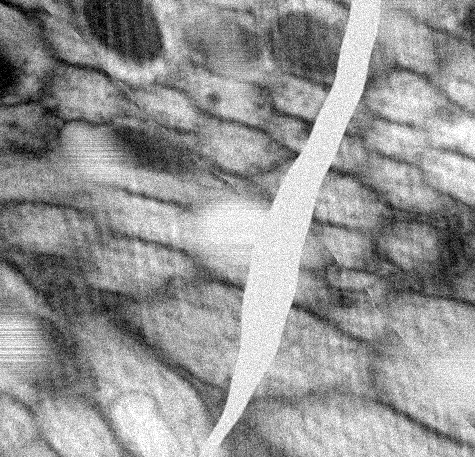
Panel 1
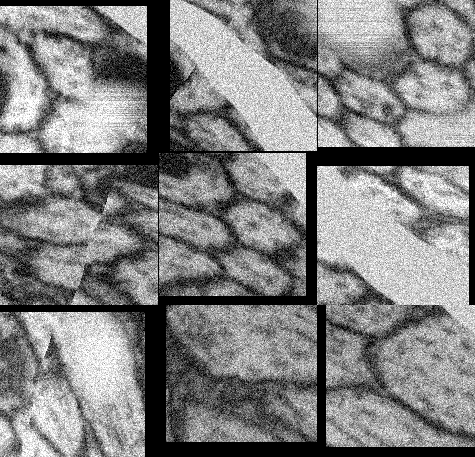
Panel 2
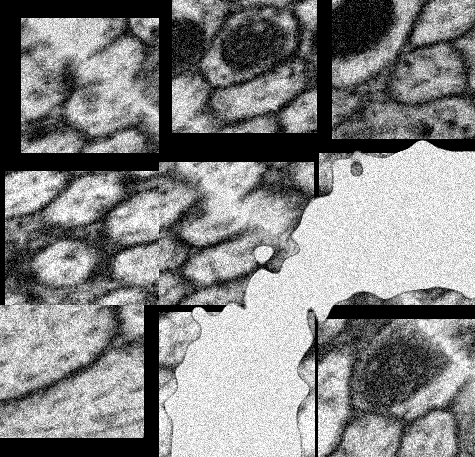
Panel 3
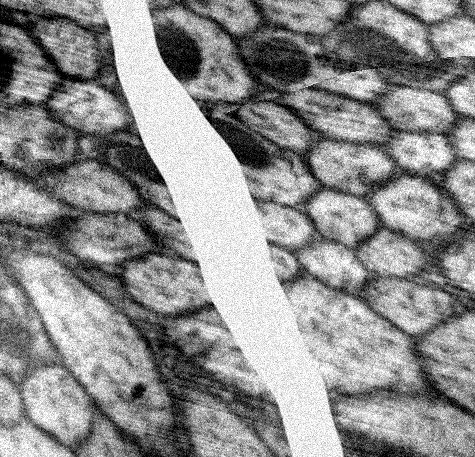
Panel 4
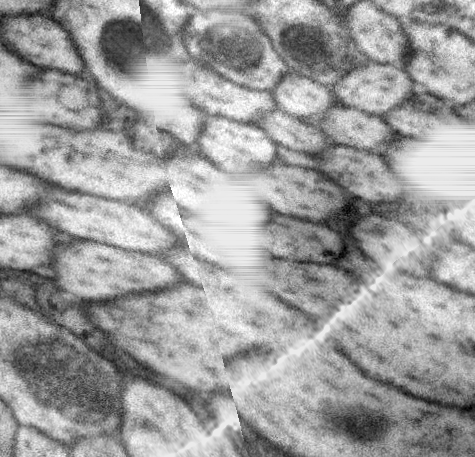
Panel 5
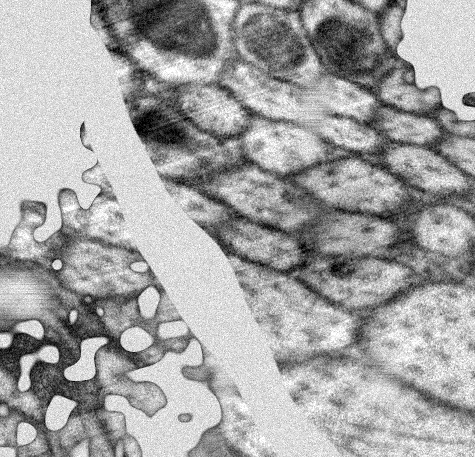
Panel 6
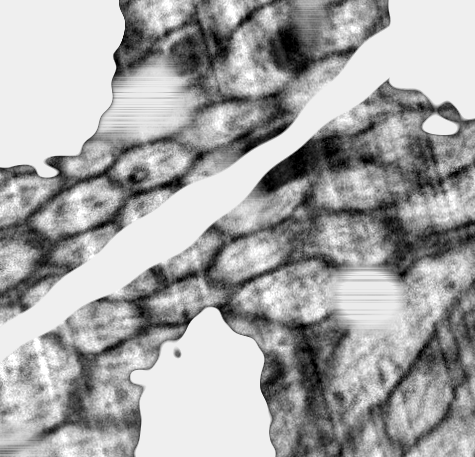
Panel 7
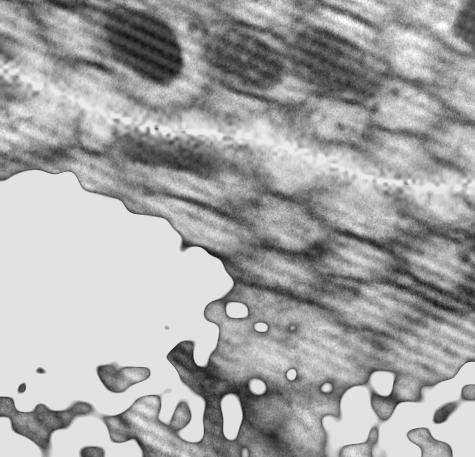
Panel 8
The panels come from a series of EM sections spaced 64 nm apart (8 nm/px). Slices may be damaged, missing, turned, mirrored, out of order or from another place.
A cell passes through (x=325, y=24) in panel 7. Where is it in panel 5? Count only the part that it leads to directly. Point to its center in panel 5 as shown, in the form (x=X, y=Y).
(x=38, y=39)

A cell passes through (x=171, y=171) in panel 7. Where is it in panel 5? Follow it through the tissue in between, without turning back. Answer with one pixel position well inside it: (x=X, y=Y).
(x=236, y=148)

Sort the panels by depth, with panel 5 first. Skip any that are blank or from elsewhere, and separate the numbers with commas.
5, 3, 6, 1, 8, 2, 4, 7

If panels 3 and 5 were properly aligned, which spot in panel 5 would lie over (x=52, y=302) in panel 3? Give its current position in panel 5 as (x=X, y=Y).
(x=420, y=268)

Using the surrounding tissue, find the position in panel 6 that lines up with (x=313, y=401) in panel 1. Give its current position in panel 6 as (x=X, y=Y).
(x=310, y=372)

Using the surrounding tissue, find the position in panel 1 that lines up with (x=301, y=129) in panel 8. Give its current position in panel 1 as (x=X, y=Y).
(x=283, y=111)

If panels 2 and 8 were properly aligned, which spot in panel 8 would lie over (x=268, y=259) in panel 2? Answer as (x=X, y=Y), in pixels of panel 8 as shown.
(x=307, y=261)

